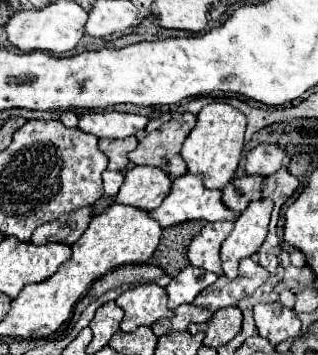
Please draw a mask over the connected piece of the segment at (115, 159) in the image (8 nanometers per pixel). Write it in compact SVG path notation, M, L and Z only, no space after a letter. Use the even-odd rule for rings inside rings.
M131 135L127 139L99 139L99 149L109 159L109 167L113 171L125 171L129 167L129 153L137 147L137 137Z

